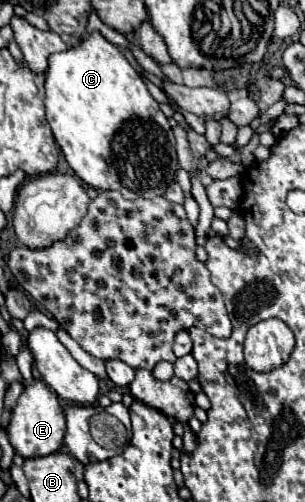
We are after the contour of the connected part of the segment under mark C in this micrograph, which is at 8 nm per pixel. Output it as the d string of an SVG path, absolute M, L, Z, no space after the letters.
M99 33L83 39L79 47L49 57L45 79L45 111L55 141L59 143L69 167L91 187L119 191L125 199L153 199L163 195L173 183L177 171L175 137L167 117L147 91L141 75L123 57L121 49L111 45Z

